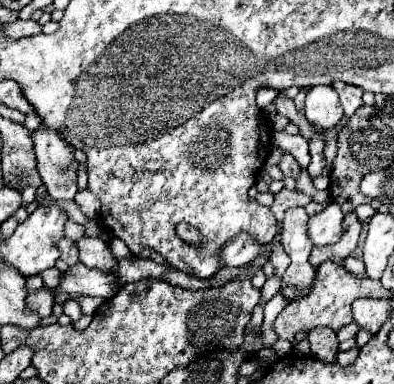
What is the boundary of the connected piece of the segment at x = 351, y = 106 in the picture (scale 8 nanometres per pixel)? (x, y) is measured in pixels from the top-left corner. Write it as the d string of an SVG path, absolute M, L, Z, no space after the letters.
M336 81L334 83L334 89L338 91L338 95L340 95L340 101L342 101L342 105L344 105L344 117L346 117L346 121L356 113L356 109L358 107L362 107L364 105L364 101L362 101L362 89L358 89L358 87L354 87L354 85L348 85L348 83L342 83L342 81Z

